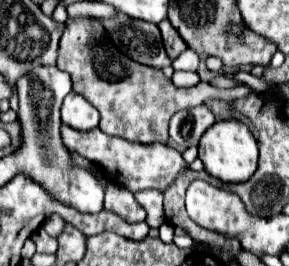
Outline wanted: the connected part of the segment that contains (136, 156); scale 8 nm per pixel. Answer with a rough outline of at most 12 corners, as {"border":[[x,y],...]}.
{"border":[[100,128],[60,136],[130,192],[166,188],[188,164],[166,144]]}

